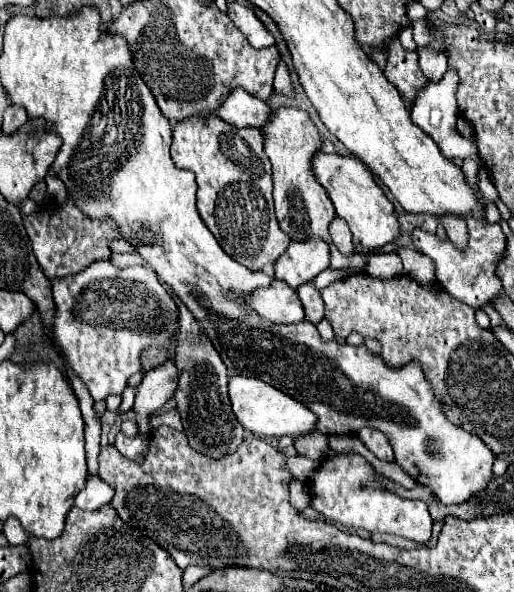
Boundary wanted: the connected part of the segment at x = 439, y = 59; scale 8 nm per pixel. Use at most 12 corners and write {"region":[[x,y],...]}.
{"region":[[419,47],[419,69],[429,81],[441,81],[447,57]]}

